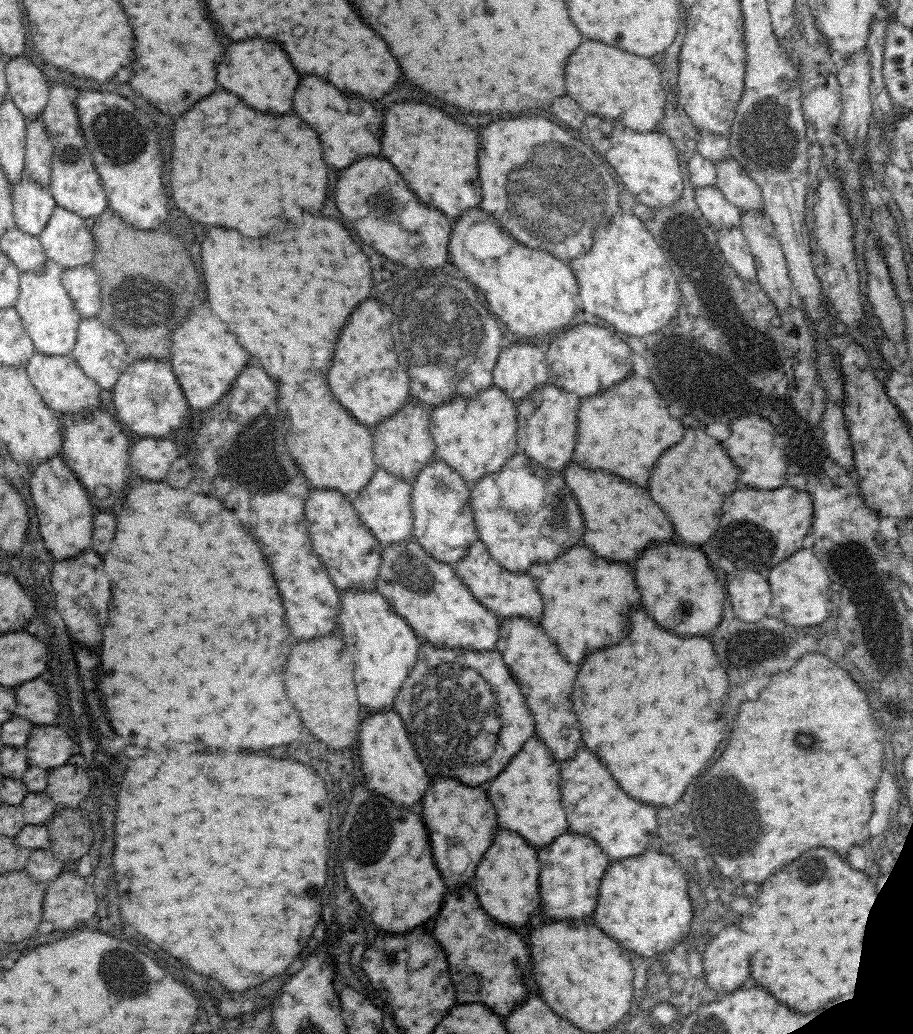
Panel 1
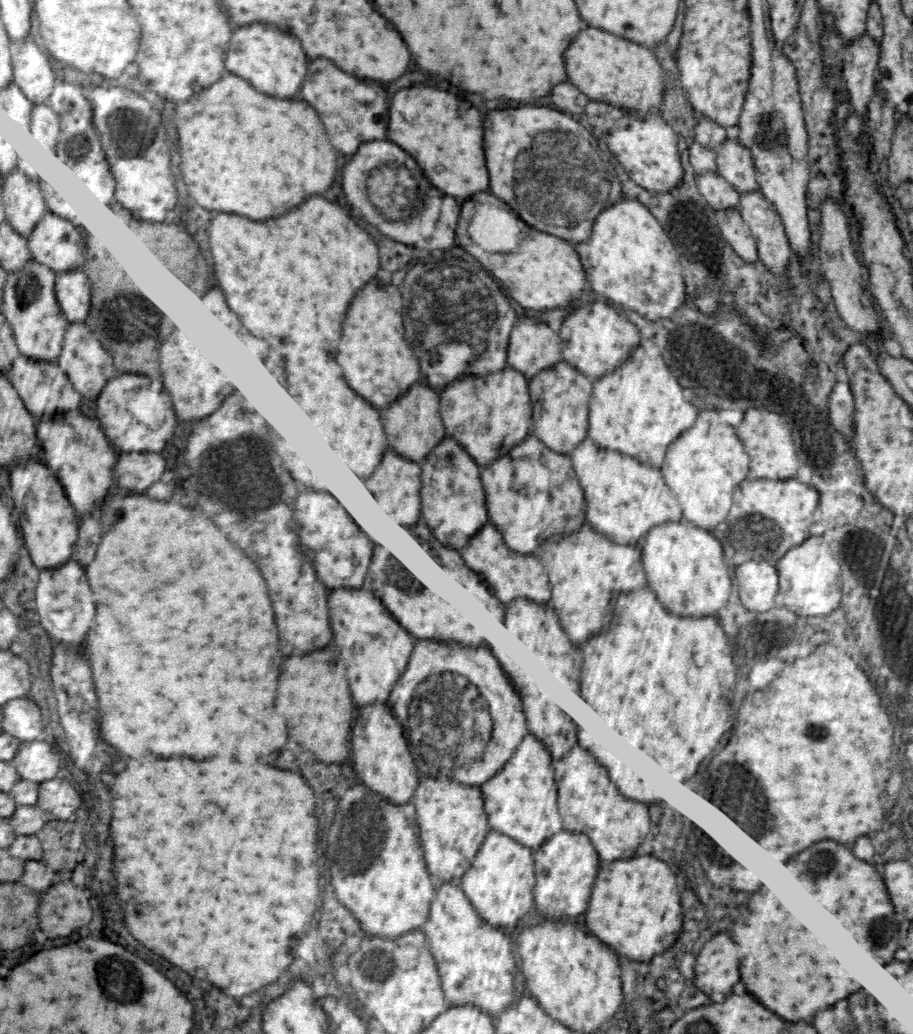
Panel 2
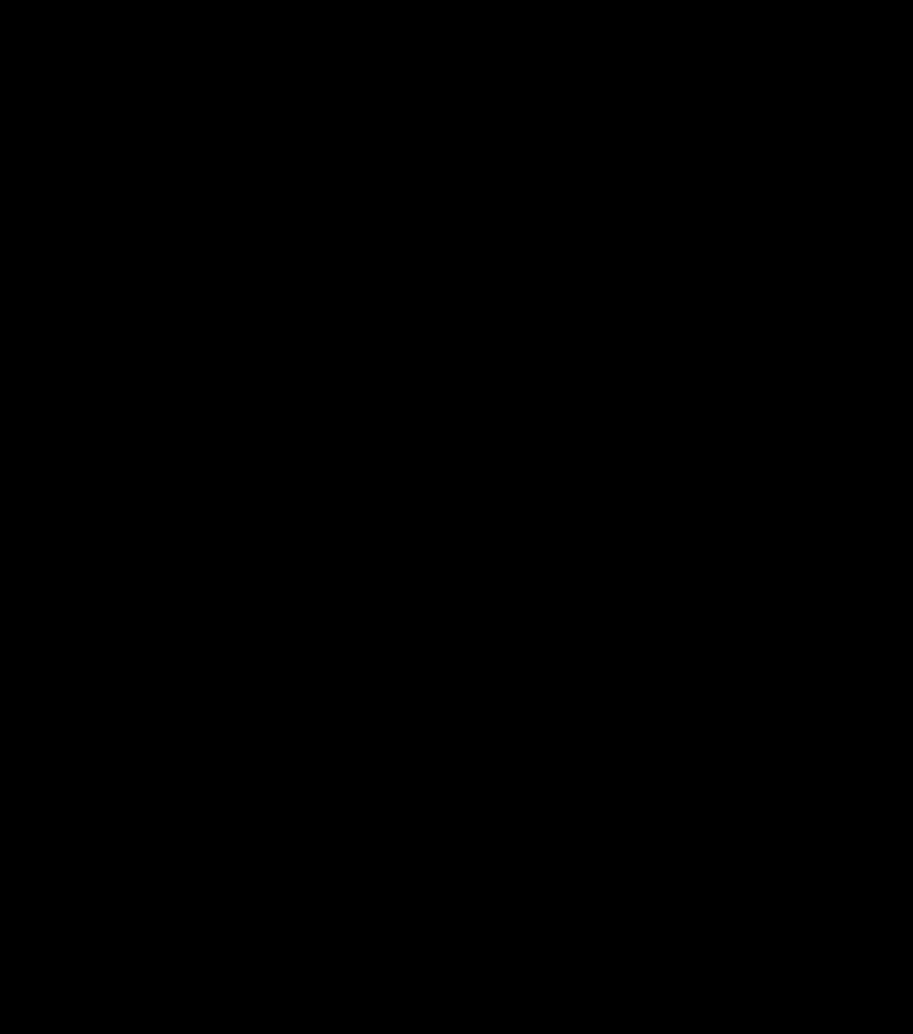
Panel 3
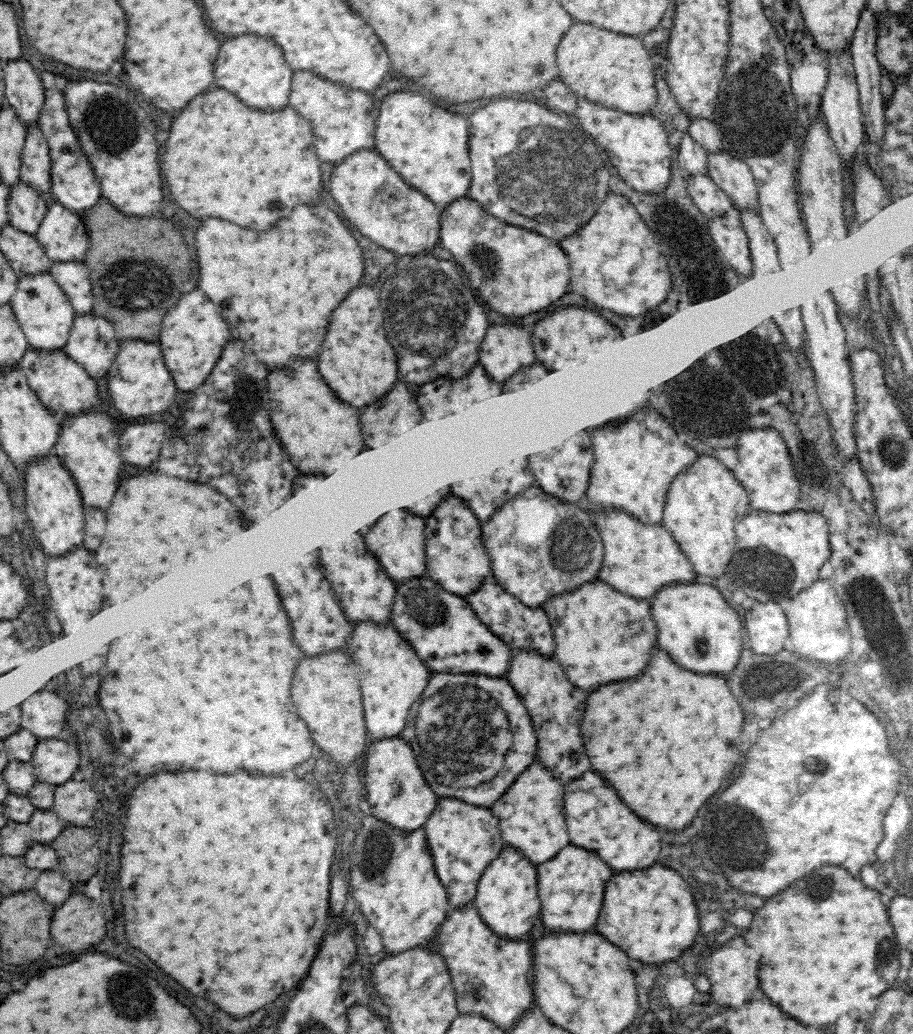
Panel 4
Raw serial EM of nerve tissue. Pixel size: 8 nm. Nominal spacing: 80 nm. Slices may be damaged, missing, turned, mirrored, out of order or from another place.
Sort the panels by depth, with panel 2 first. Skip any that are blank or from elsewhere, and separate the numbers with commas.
2, 1, 4

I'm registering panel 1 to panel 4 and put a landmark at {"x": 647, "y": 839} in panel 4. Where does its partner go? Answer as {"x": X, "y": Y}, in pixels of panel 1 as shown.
{"x": 641, "y": 828}

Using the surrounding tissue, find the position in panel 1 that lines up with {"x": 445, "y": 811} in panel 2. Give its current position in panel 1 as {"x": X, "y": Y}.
{"x": 454, "y": 802}

